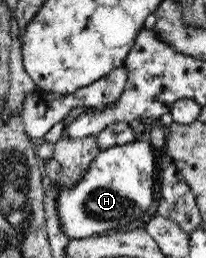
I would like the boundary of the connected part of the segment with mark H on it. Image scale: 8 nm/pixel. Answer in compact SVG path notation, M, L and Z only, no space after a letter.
M135 141L100 150L78 182L74 182L72 186L58 188L58 195L55 198L56 209L61 230L67 238L99 237L142 218L155 198L152 194L157 186L155 172L158 157L161 157L161 153L153 150L148 142Z

